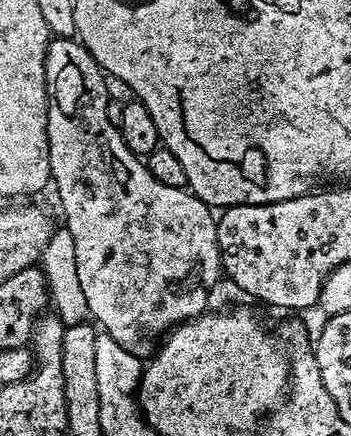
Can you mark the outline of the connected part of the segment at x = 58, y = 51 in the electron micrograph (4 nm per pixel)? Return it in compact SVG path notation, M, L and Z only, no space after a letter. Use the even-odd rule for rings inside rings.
M49 39L44 63L44 77L48 91L48 153L52 171L51 183L54 188L56 184L56 192L60 195L60 208L64 211L65 225L63 224L63 227L67 231L68 238L74 242L74 255L78 261L78 283L82 285L82 294L86 294L89 317L99 325L104 334L109 335L114 342L120 343L123 350L141 358L148 358L155 353L161 337L178 325L187 324L189 320L195 320L197 316L202 316L209 311L208 299L212 296L211 288L219 280L222 280L220 247L216 233L217 217L214 215L213 209L202 203L188 188L162 186L162 182L158 182L158 178L154 178L154 174L150 174L147 163L141 157L133 154L126 146L126 142L122 142L119 127L112 124L108 117L110 101L103 82L104 76L105 71L101 68L100 63L89 54L79 39Z

